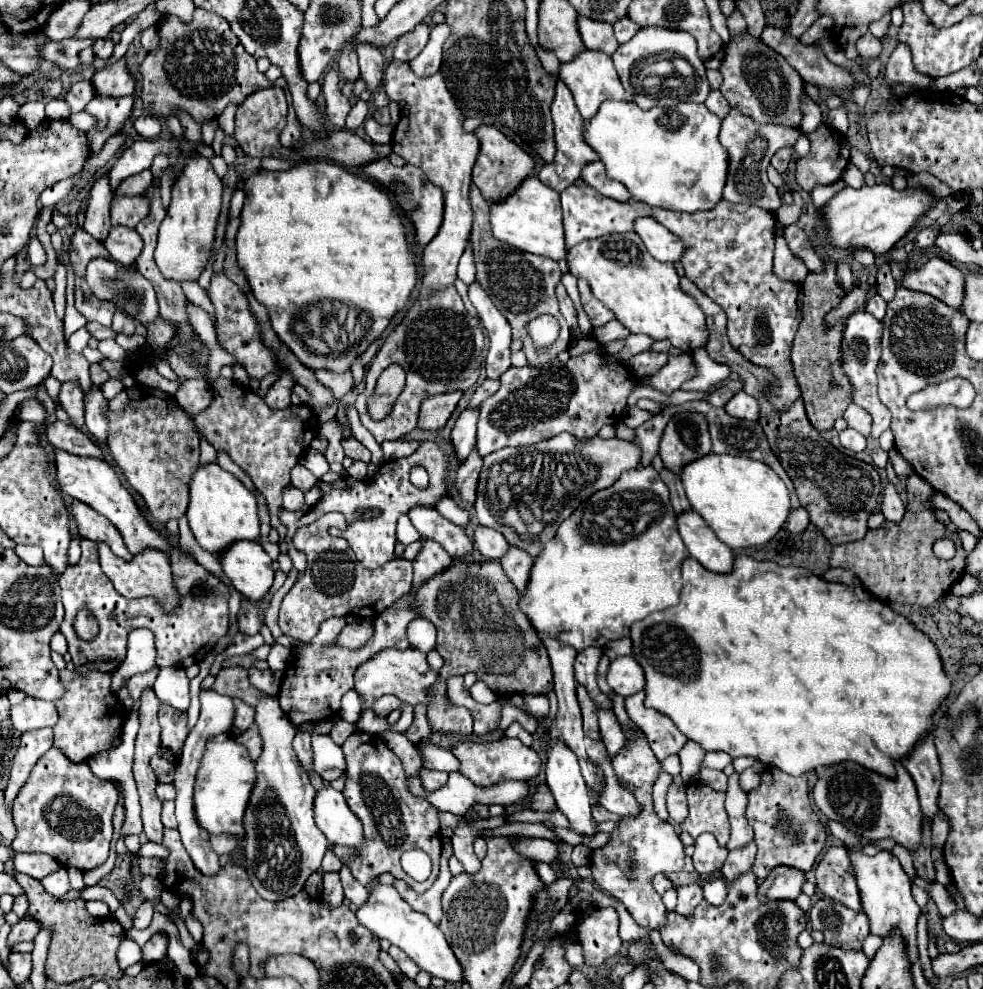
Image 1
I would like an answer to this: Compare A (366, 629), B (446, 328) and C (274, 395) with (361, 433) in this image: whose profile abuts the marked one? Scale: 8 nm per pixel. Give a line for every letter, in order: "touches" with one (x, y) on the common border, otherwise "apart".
A: apart
B: touches (365, 426)
C: apart

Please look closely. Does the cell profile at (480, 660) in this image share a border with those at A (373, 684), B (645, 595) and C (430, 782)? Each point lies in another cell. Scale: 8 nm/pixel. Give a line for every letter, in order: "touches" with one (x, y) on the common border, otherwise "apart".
A: touches (430, 689)
B: touches (529, 619)
C: apart

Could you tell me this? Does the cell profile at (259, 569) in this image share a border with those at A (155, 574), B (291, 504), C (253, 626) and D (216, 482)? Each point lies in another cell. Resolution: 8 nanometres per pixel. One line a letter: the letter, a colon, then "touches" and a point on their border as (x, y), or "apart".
A: apart
B: apart
C: touches (251, 600)
D: touches (237, 542)

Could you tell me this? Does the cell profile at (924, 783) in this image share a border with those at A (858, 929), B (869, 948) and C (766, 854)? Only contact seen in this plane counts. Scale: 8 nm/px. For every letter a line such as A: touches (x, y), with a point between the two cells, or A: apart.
A: apart
B: apart
C: apart

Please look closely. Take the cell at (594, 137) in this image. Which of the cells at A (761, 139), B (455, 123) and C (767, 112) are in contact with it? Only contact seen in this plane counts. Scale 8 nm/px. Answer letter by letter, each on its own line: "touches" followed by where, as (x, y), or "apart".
A: touches (729, 157)
B: apart
C: apart

